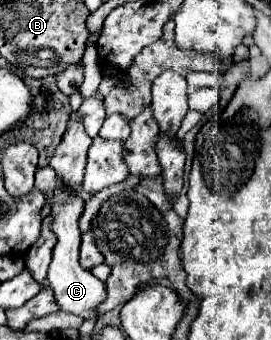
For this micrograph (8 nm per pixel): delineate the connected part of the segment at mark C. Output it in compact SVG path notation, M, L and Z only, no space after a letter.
M57 182L55 190L51 192L51 232L57 236L55 248L53 248L53 258L49 264L49 274L47 274L47 288L53 290L53 298L59 304L61 310L79 314L85 320L97 316L97 304L105 300L105 284L97 280L91 272L83 270L79 266L79 242L81 242L81 232L79 232L79 218L85 210L85 200L83 196L75 194L73 190L67 190L63 182Z

